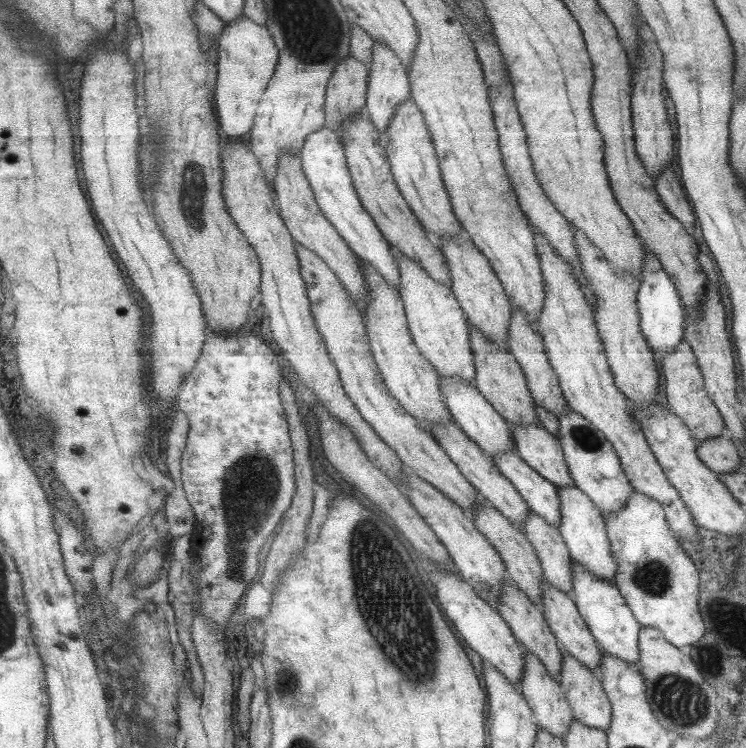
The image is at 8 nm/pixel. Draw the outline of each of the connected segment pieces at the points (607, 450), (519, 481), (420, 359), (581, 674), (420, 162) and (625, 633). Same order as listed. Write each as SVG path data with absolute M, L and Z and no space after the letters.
M572 410L558 418L560 420L558 438L575 486L586 493L603 513L610 514L622 510L630 498L633 486L624 473L612 443L608 442L598 428L586 421L586 418Z
M515 450L492 456L502 475L506 476L520 491L524 501L536 514L540 514L548 524L560 526L560 497L558 487L545 480L537 470L526 464Z
M362 258L364 273L368 287L372 291L372 302L368 306L365 315L374 354L378 364L385 375L385 380L390 389L390 394L397 398L401 406L416 418L423 427L448 425L455 420L451 416L444 398L442 398L440 375L437 368L421 353L420 348L413 340L412 331L409 329L409 321L405 314L404 300L400 292L390 286L390 282L378 272L372 262Z
M564 652L558 681L565 690L575 720L590 728L605 731L610 728L611 704L598 672L588 670L582 662Z
M412 97L404 104L400 102L400 106L396 106L394 117L390 120L390 128L383 135L383 140L392 163L397 187L430 235L435 239L446 234L448 238L465 235L460 221L454 214L449 191L442 178L436 144L425 122L425 115Z
M572 559L572 597L579 613L594 635L595 642L603 652L630 664L637 664L640 658L639 632L642 625L636 620L632 609L626 604L615 583L596 578L588 568Z

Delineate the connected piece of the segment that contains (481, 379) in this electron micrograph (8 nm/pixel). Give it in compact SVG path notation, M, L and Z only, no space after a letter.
M474 324L470 326L470 347L474 353L474 366L476 367L475 386L482 392L482 396L490 405L510 424L521 426L541 425L537 411L534 408L535 400L528 389L526 375L516 357L509 348L498 346L486 338Z

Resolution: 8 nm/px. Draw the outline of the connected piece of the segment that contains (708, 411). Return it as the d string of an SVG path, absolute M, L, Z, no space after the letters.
M684 340L678 346L674 346L674 350L662 358L660 365L664 380L666 380L666 398L669 408L690 429L693 438L697 442L704 442L710 438L721 437L725 423L718 408L706 392L703 374L690 343Z

